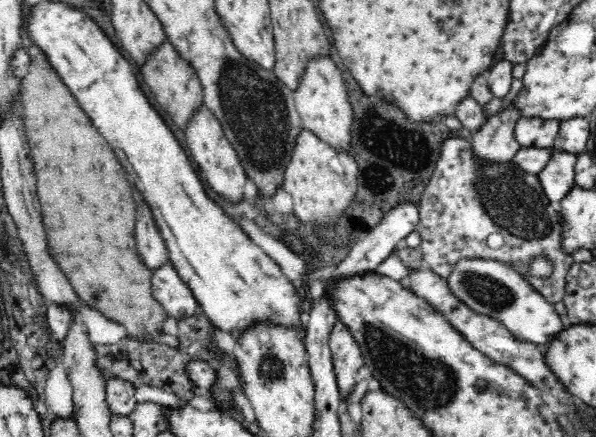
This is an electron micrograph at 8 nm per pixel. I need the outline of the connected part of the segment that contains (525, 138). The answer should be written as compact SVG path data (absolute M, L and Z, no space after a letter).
M521 116L515 125L515 139L521 147L553 148L559 133L559 123L559 120Z

